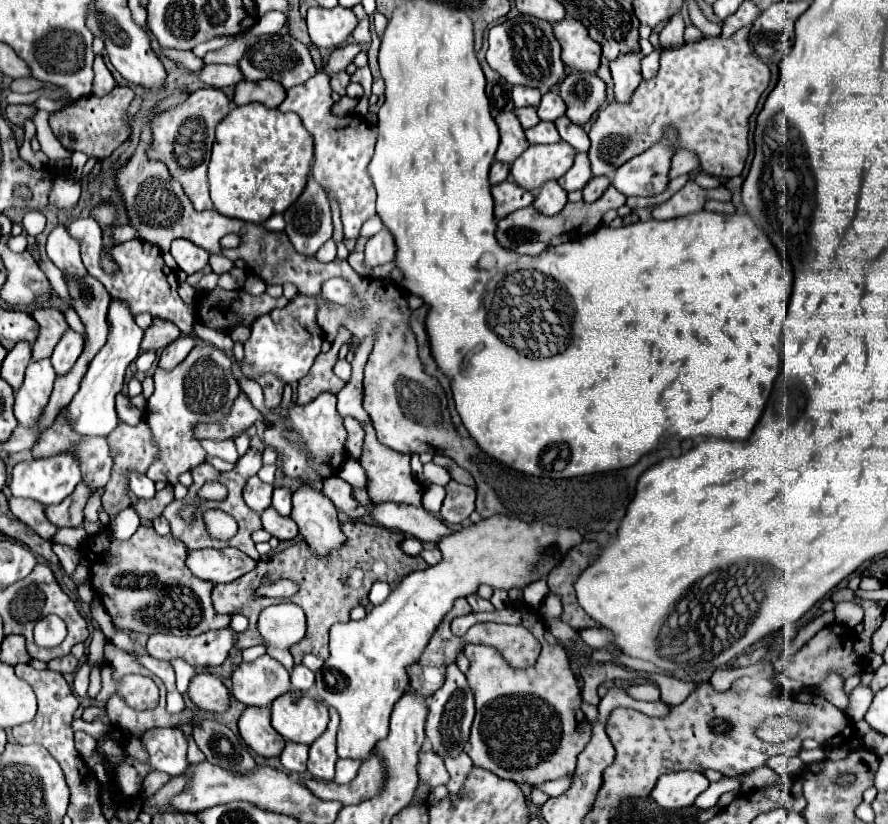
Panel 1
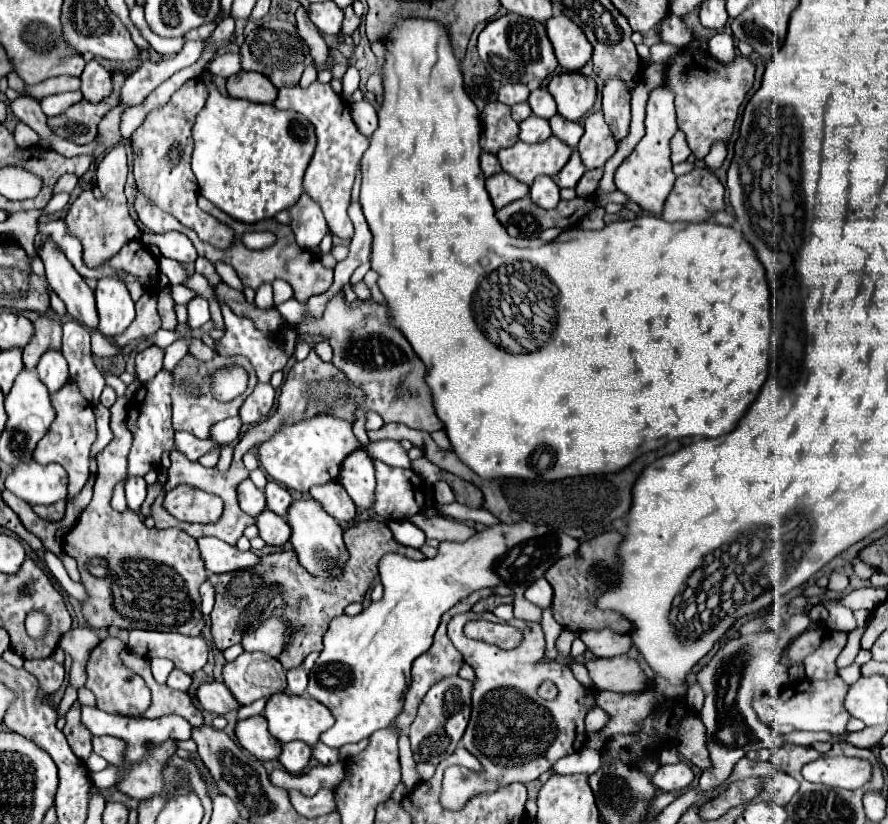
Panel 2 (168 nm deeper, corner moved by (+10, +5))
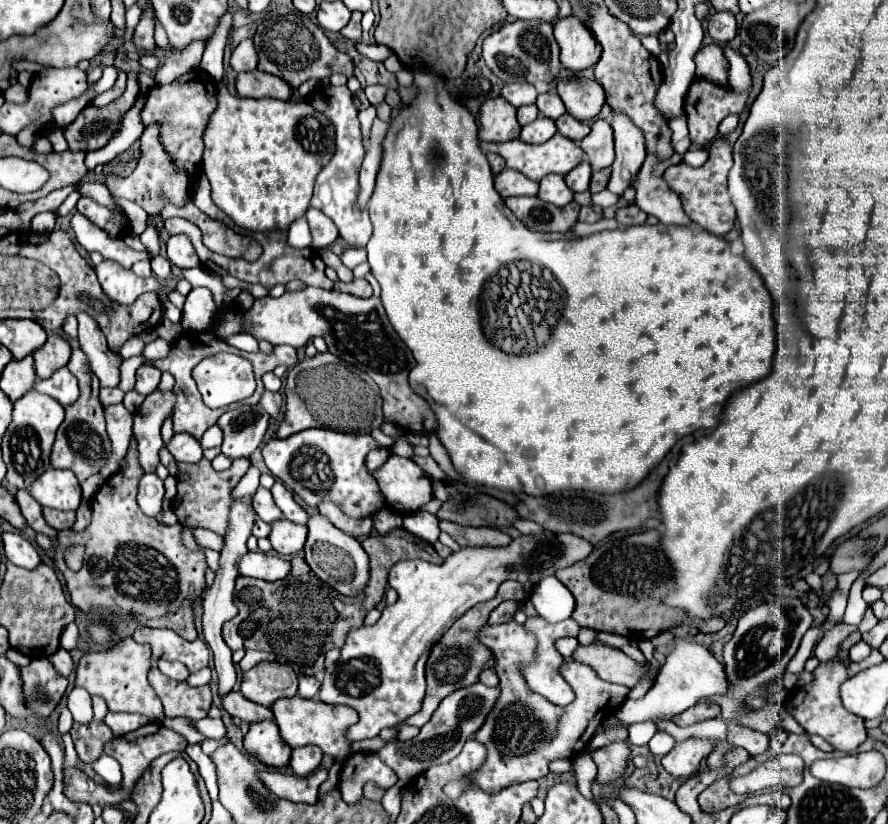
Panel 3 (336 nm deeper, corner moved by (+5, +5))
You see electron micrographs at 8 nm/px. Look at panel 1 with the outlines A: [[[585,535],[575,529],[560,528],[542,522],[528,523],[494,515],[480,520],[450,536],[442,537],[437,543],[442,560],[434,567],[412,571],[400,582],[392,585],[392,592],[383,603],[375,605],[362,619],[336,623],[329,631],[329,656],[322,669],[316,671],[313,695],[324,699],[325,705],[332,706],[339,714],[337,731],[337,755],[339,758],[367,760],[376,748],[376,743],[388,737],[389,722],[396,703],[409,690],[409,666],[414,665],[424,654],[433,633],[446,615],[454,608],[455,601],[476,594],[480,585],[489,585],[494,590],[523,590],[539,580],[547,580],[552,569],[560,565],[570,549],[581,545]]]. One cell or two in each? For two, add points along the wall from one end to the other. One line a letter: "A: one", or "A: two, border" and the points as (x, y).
A: one

